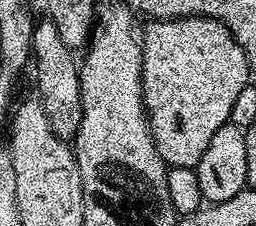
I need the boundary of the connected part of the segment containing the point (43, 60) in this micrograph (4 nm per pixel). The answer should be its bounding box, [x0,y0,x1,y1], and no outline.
[31,18,83,141]

